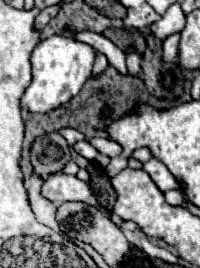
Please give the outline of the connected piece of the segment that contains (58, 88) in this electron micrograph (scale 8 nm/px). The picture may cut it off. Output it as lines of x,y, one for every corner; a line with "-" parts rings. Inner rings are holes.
52,35
40,41
36,49
32,51
32,59
30,59
32,61
32,83
22,95
22,109
28,109
32,113
48,113
68,103
74,95
78,95
86,79
92,75
94,55
96,51
90,45
74,37

